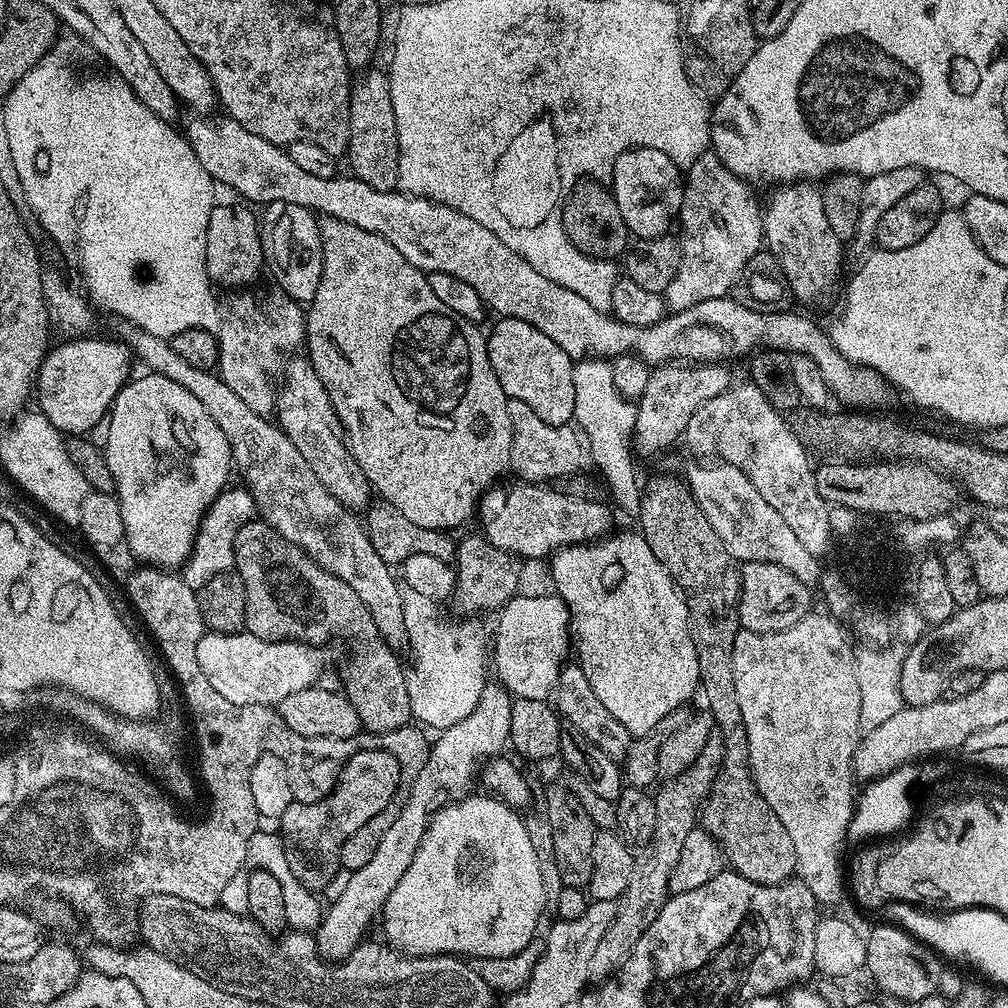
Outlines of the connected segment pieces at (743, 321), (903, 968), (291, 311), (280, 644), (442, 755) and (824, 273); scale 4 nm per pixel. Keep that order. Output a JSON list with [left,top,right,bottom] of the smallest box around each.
[[186,118,889,410],[866,922,941,1002],[216,290,306,396],[198,630,324,706],[314,680,512,962],[762,182,842,304]]

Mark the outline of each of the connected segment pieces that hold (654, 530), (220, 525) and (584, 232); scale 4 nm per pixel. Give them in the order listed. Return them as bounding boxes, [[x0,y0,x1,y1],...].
[[638,476,797,884],[182,487,257,590],[558,178,630,262]]

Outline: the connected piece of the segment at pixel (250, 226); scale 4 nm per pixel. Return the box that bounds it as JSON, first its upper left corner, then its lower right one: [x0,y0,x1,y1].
[205,205,266,288]

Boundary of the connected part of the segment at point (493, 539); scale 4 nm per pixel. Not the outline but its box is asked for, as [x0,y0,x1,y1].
[478,482,613,559]

